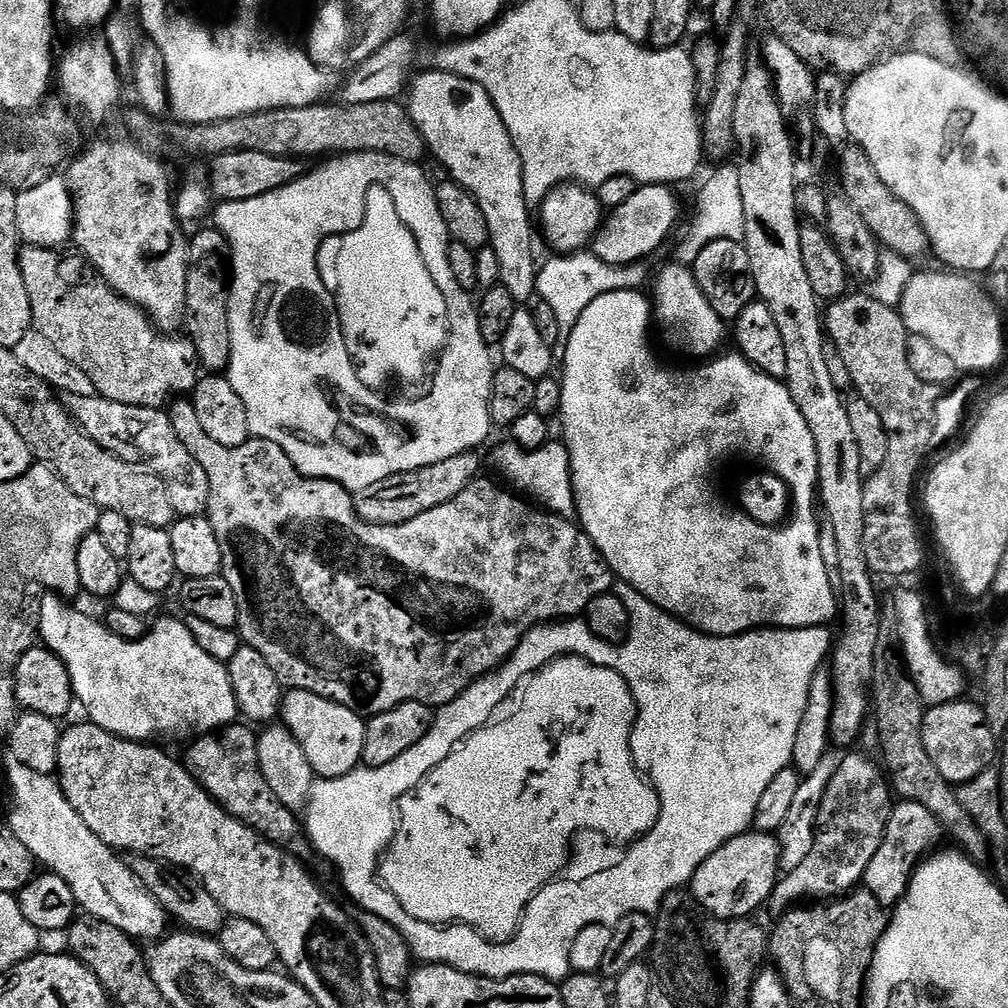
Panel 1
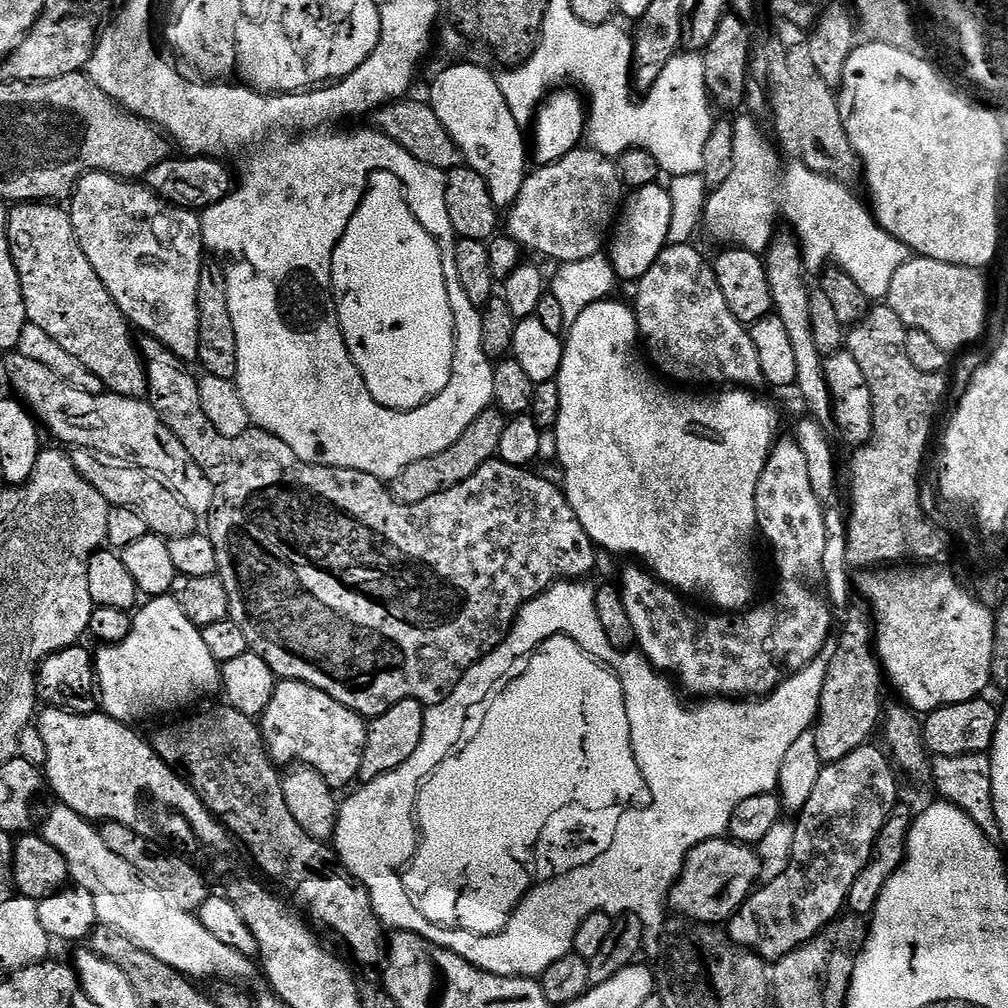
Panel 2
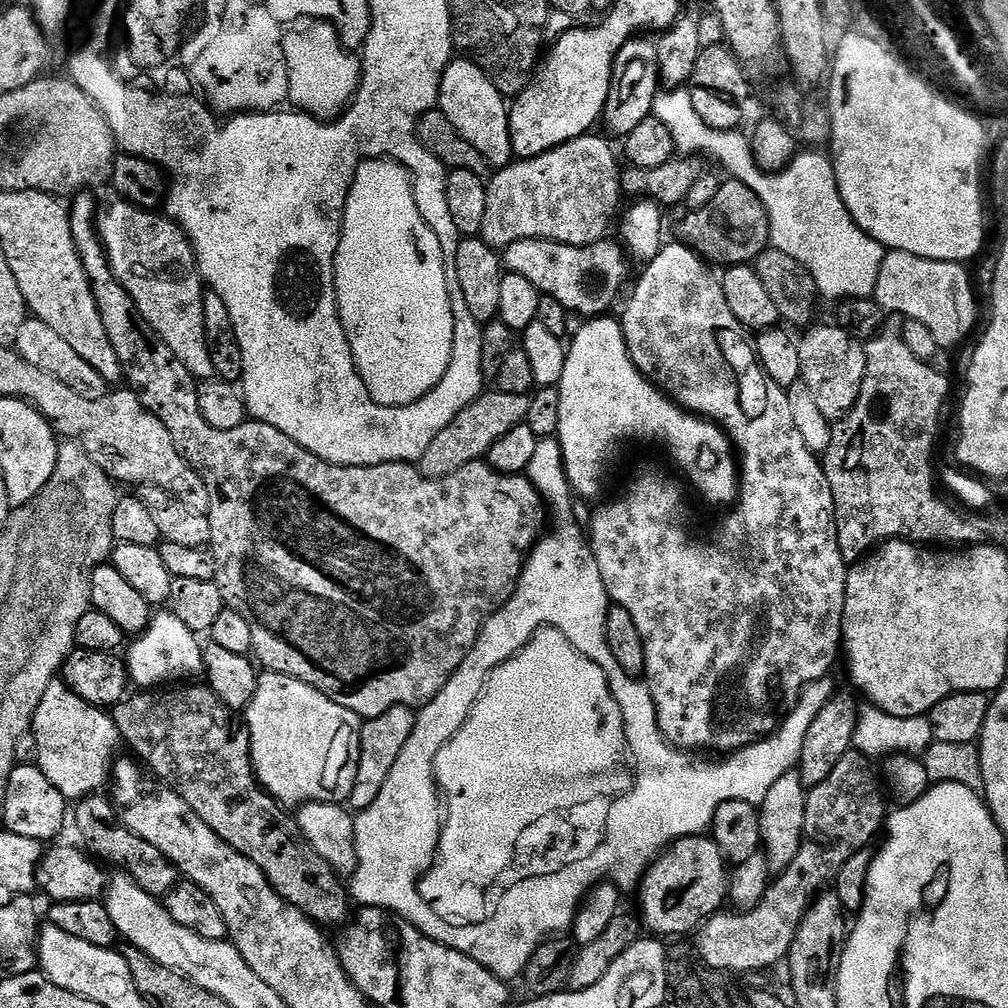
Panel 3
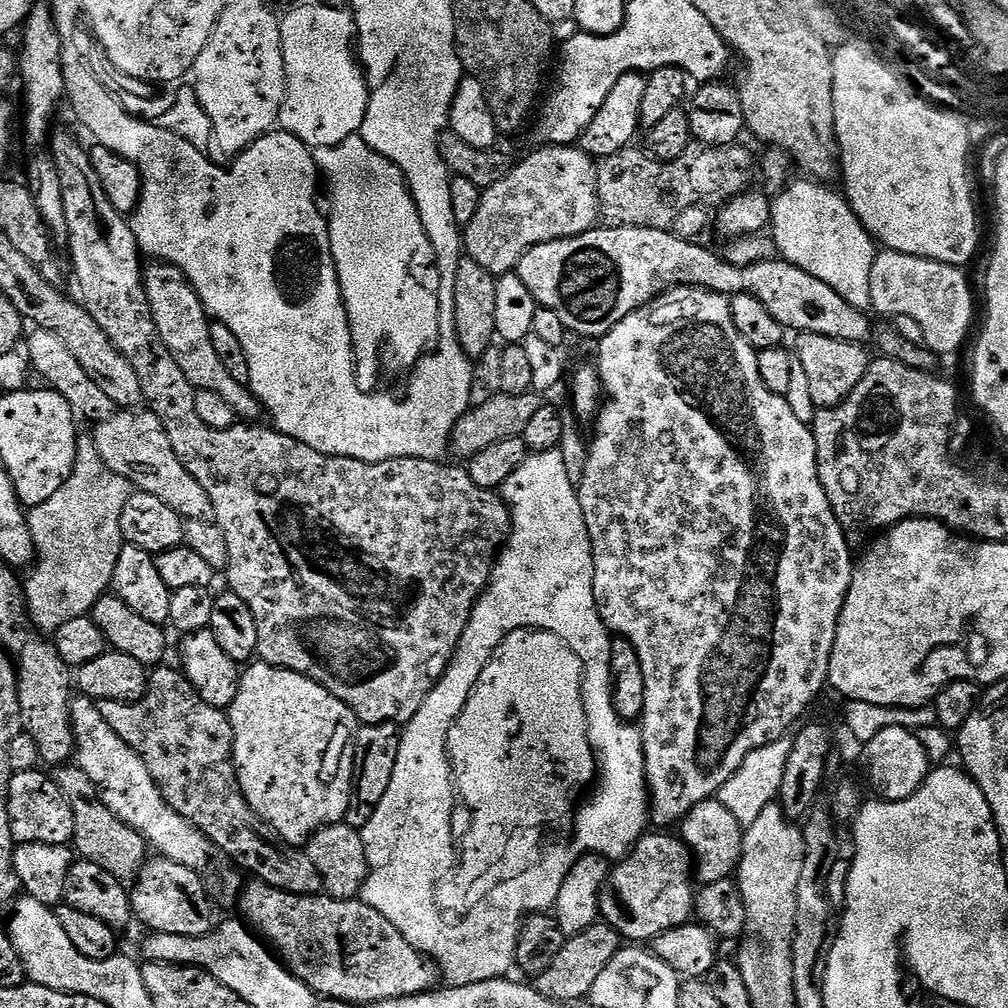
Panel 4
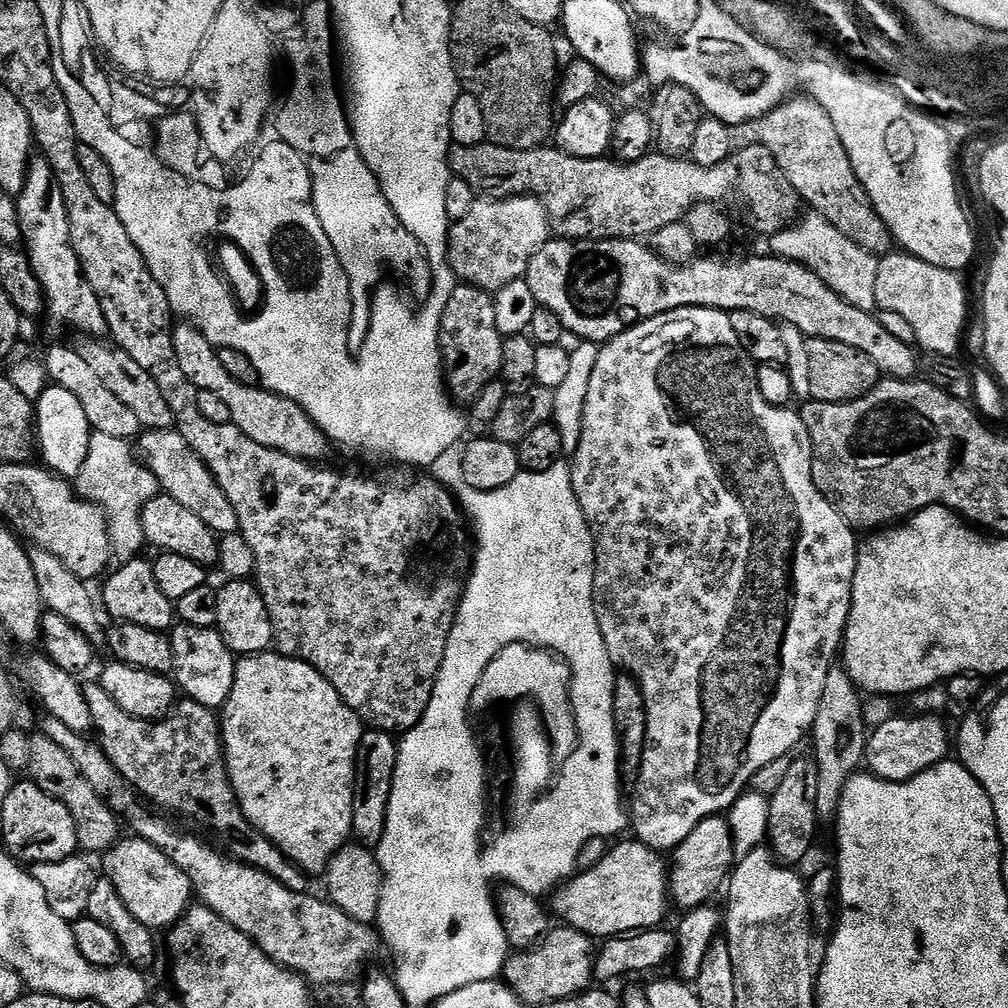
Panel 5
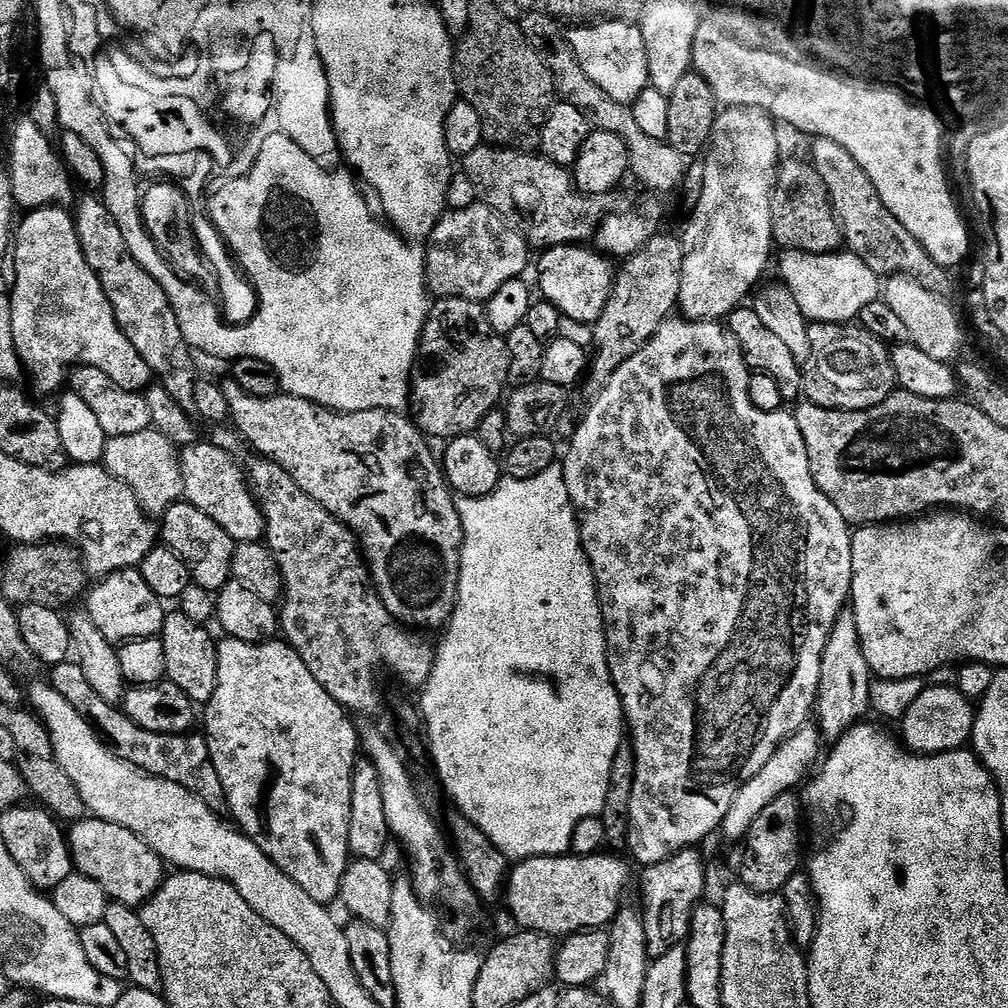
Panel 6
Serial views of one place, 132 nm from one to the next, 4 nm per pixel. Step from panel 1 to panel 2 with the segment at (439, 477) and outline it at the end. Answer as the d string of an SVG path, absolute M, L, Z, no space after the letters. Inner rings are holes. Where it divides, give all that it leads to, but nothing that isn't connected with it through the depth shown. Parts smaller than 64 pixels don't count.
M495 407L478 414L478 418L470 422L466 434L462 434L462 438L458 438L454 446L442 450L442 454L434 454L430 458L422 458L422 462L406 466L402 474L394 477L390 481L392 496L403 504L426 502L426 498L434 498L434 494L442 494L442 490L450 490L458 486L458 482L466 482L466 478L470 478L474 470L478 470L478 466L482 466L497 455L498 442L502 442L502 430L506 430L507 425L505 413Z

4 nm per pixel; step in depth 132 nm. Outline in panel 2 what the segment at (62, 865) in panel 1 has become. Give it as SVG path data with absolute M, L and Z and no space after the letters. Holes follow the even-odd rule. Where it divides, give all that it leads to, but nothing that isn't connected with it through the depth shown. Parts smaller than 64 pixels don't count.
M56 806L44 824L42 835L66 858L69 877L94 900L96 918L103 927L118 930L131 944L146 954L154 954L158 962L166 962L166 966L196 982L240 982L236 980L252 980L258 976L257 965L249 957L230 950L230 946L225 946L202 926L199 915L178 910L162 890L142 880L130 862L122 862L118 854L113 854L106 842L102 842L99 831L74 810Z

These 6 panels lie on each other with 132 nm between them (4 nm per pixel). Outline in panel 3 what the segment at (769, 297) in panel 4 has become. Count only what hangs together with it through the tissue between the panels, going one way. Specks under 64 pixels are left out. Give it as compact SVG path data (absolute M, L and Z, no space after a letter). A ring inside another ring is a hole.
M605 238L596 244L588 244L585 248L570 247L569 244L556 244L552 240L519 240L503 249L502 264L508 268L513 277L530 282L541 294L554 298L569 314L576 312L580 318L599 318L609 311L608 307L616 300L620 287L628 280L629 257L619 243L611 244Z

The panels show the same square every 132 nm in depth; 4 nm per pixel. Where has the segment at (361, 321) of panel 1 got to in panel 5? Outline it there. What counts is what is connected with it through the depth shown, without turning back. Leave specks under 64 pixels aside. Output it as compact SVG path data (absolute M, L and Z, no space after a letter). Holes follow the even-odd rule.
M350 147L337 156L328 159L309 159L308 173L312 175L312 205L316 207L318 222L322 222L322 230L330 238L334 250L340 259L340 265L344 271L344 277L348 279L350 294L352 295L353 309L367 309L377 288L381 287L384 271L393 268L396 272L408 272L412 284L421 294L427 293L432 287L432 269L424 255L420 243L402 226L398 214L386 202L384 192L380 189L380 183L375 174L366 166L366 162L355 147Z

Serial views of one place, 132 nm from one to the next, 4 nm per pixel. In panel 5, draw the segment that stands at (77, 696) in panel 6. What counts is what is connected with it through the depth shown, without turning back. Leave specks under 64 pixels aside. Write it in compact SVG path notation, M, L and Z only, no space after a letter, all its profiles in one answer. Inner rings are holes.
M99 682L85 683L83 689L95 739L106 758L110 758L110 762L118 770L118 774L122 774L126 782L133 784L145 801L151 802L157 809L169 808L180 816L189 816L190 819L197 820L202 827L209 828L221 840L219 843L235 859L270 874L270 878L282 882L282 886L295 892L309 891L309 877L306 873L293 860L286 858L282 850L278 850L278 846L274 846L274 842L266 838L266 834L258 831L246 818L246 814L242 814L240 803L236 801L236 792L232 788L232 780L228 776L228 764L224 761L222 720L213 709L184 698L163 720L143 720L126 714L126 710L122 710L122 706L118 706L118 702L114 702L114 698L110 698L110 694L102 690Z

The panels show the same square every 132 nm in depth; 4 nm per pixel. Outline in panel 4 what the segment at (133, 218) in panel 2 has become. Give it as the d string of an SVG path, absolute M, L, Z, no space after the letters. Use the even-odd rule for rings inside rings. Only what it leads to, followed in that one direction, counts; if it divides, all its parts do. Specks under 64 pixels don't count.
M152 262L149 265L144 268L146 298L160 341L166 346L166 350L170 350L174 362L178 362L178 370L186 374L193 388L214 390L214 394L219 394L241 421L258 419L262 416L260 399L248 385L234 382L234 378L230 378L230 373L226 371L226 366L222 366L218 354L214 354L214 346L210 342L210 317L195 288L171 264Z

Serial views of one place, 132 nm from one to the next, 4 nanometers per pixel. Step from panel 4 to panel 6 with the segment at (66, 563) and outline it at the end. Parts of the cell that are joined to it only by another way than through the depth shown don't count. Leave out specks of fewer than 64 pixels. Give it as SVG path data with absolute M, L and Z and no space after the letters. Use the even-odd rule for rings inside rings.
M153 427L142 430L142 434L111 437L104 445L102 464L111 476L134 490L144 511L153 518L163 517L165 510L183 497L180 452L177 445L170 442L170 438L166 438Z

